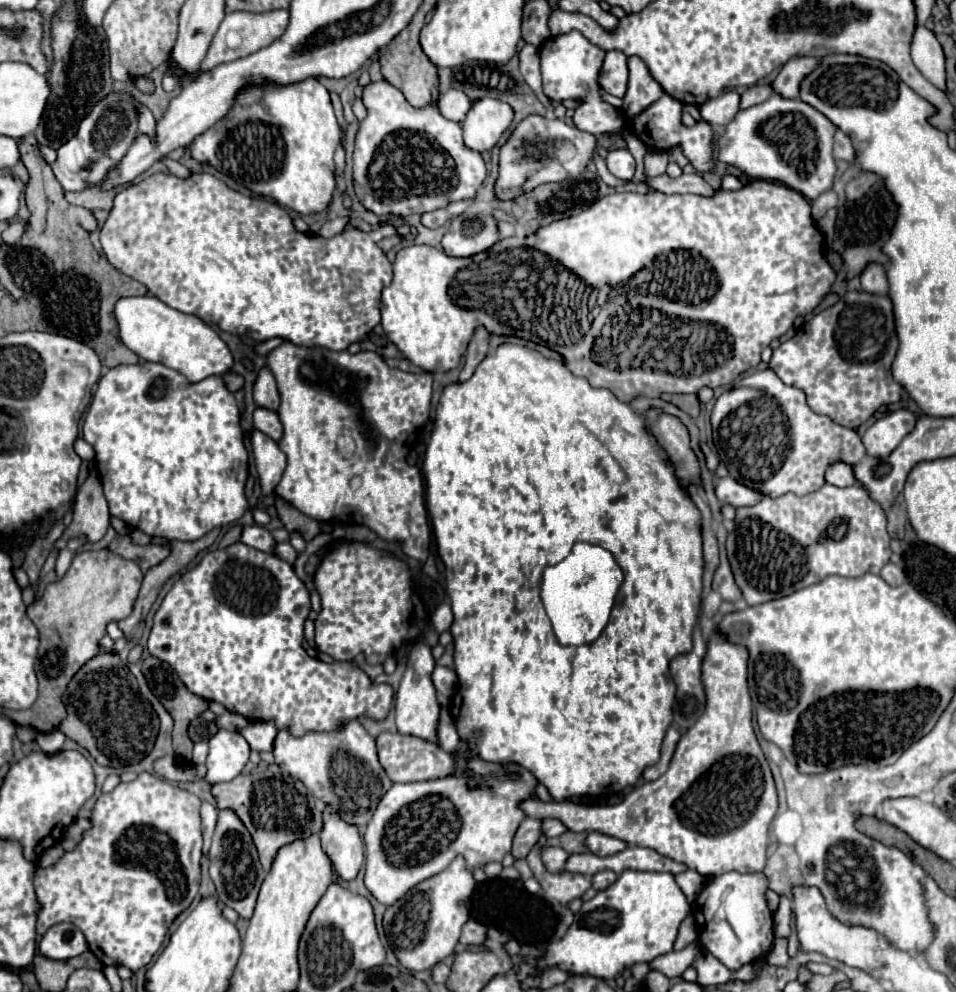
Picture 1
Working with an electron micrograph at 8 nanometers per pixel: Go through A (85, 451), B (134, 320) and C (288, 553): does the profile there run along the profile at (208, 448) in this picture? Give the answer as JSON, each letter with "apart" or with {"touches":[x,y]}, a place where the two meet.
{"A":{"touches":[90,445]},"B":{"touches":[181,373]},"C":"apart"}

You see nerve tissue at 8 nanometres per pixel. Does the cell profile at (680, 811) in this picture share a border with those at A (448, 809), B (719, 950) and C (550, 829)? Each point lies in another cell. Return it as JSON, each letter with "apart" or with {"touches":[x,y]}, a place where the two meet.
{"A":{"touches":[524,802]},"B":{"touches":[735,871]},"C":{"touches":[558,819]}}

